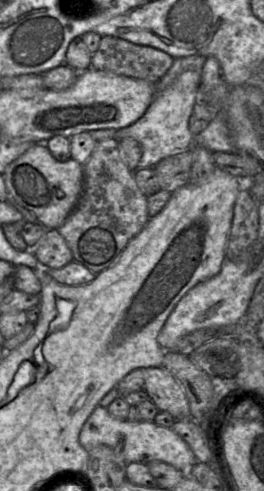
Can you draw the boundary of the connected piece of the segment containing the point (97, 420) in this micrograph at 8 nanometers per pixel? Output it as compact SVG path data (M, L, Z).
M99 405L95 407L82 426L79 443L87 451L97 445L112 447L119 450L128 463L147 464L153 461L161 461L187 474L188 469L197 462L189 445L171 428L157 425L154 421L119 420L113 417L107 408Z

